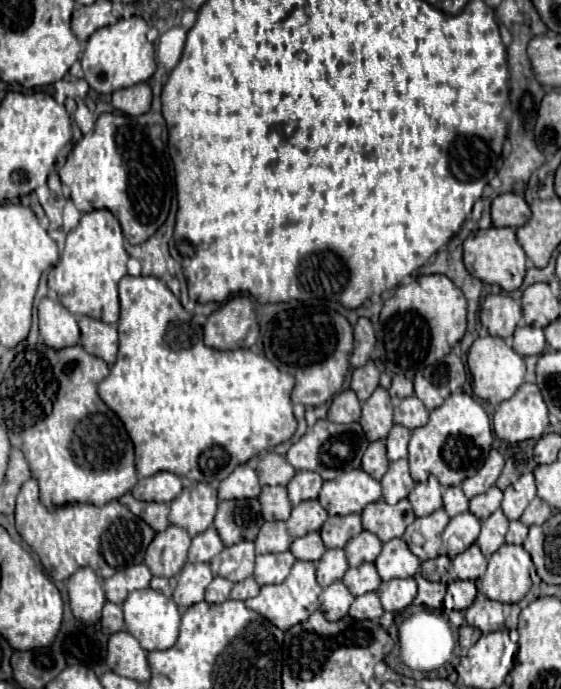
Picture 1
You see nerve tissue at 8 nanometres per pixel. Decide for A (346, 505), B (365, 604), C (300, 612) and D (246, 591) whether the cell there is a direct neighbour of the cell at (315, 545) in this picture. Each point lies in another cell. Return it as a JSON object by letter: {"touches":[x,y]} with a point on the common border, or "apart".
{"A":"apart","B":"apart","C":{"touches":[306,560]},"D":"apart"}

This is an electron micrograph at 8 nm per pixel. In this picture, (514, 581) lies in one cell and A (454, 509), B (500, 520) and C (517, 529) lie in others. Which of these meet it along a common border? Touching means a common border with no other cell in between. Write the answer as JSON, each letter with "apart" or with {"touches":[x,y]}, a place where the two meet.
{"A":"apart","B":{"touches":[495,550]},"C":{"touches":[513,543]}}

